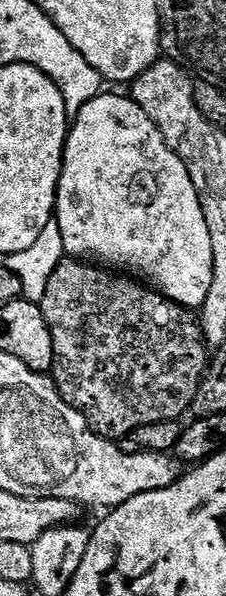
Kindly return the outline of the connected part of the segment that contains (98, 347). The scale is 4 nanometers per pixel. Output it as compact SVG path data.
M64 259L52 271L52 279L48 279L48 291L44 291L44 299L40 302L42 314L52 331L52 343L54 344L54 367L52 376L62 397L74 409L78 409L86 416L86 421L95 433L107 439L121 439L128 436L136 427L148 427L148 423L160 423L161 421L178 421L185 413L191 412L196 391L202 385L202 379L206 376L208 368L208 346L206 337L202 334L200 317L193 309L184 305L178 305L170 301L162 293L153 287L147 287L137 280L126 275L119 275L106 267L99 267L94 263L87 263L82 259Z

